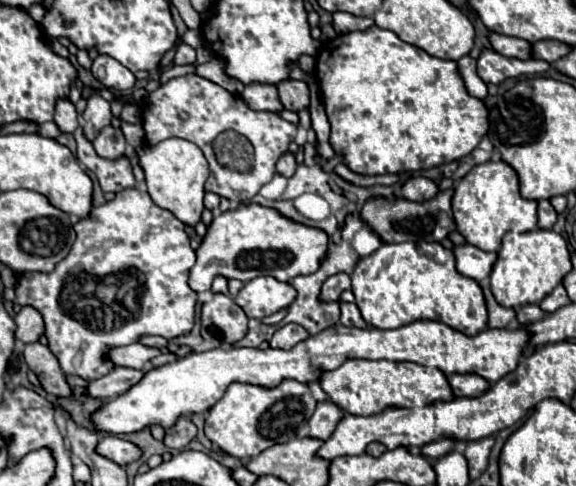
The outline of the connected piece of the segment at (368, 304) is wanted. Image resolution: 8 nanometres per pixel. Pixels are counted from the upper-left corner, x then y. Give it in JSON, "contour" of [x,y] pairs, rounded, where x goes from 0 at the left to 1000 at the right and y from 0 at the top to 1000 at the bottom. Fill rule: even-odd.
{"contour":[[[700,498],[665,502],[644,527],[627,531],[609,564],[616,626],[627,638],[637,667],[651,675],[696,675],[720,658],[759,658],[776,671],[800,679],[811,691],[825,691],[845,675],[845,626],[835,588],[790,556],[790,527],[762,498]]]}

